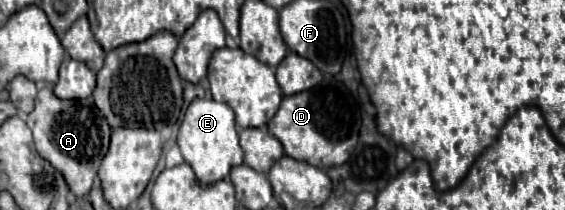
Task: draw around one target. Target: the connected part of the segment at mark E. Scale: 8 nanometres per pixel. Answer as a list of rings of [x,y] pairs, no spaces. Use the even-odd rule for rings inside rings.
[[[194,99],[188,105],[184,121],[178,131],[178,147],[202,185],[226,179],[230,169],[240,165],[244,159],[244,151],[238,145],[234,111],[230,111],[226,103],[218,103],[214,99]]]

